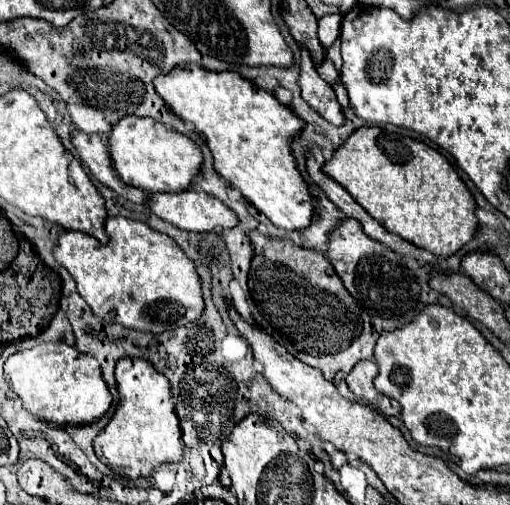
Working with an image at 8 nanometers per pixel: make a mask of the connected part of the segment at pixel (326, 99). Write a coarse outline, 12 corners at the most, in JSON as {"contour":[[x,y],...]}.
{"contour":[[301,46],[299,88],[303,100],[327,122],[343,114],[331,84]]}

